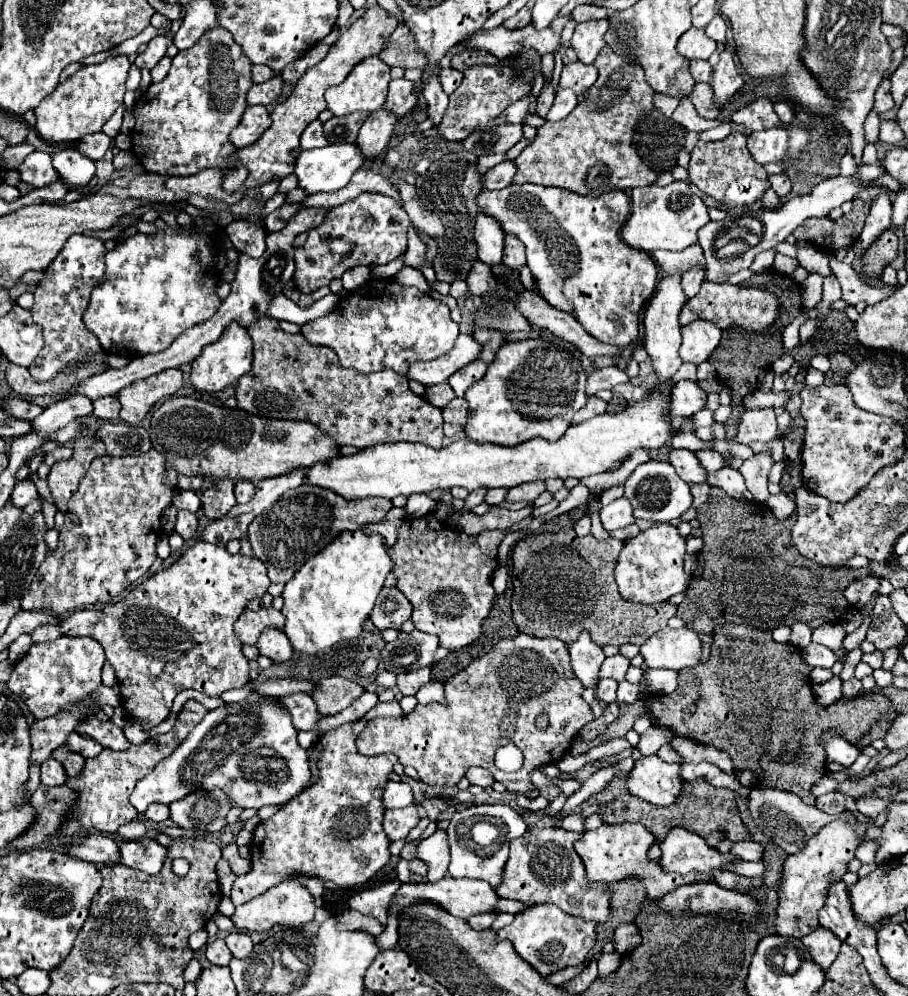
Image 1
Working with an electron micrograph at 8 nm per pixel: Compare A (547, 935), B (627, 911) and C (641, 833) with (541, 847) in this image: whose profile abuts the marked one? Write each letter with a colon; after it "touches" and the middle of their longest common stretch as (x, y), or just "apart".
A: touches (564, 911)
B: touches (609, 905)
C: touches (583, 864)

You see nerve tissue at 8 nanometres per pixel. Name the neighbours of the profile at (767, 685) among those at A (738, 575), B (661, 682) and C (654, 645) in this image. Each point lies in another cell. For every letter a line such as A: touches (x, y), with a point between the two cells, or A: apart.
A: touches (736, 624)
B: touches (669, 692)
C: touches (690, 667)

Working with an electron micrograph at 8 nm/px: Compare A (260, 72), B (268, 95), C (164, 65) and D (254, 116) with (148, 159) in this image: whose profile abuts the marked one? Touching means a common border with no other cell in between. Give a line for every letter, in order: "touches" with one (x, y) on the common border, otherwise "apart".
A: touches (250, 75)
B: touches (246, 95)
C: touches (167, 74)
D: touches (235, 128)

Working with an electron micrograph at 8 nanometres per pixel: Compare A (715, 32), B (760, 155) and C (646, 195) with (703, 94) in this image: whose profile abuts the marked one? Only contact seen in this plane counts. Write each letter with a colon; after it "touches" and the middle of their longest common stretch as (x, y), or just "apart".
A: apart
B: apart
C: apart

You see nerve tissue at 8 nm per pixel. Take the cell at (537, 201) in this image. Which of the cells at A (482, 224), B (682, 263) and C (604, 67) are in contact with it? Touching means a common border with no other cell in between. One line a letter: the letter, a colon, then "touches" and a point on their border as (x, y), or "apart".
A: touches (494, 219)
B: touches (654, 261)
C: touches (569, 190)

